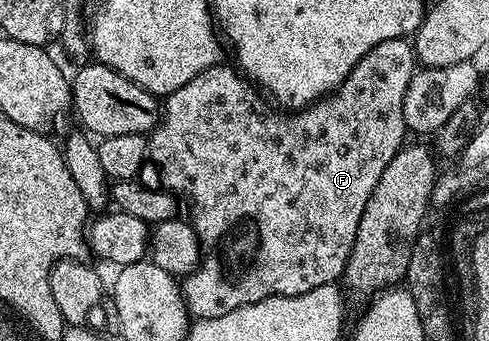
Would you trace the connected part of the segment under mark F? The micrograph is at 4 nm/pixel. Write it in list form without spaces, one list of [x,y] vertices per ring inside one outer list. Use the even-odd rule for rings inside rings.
[[[409,38],[382,41],[355,65],[352,73],[348,73],[348,77],[337,91],[293,113],[283,113],[278,109],[269,111],[266,108],[267,100],[259,94],[255,84],[233,66],[230,66],[231,68],[222,66],[215,65],[208,68],[204,73],[192,77],[188,85],[180,85],[180,89],[165,96],[160,122],[148,135],[148,159],[151,164],[155,163],[158,166],[158,175],[162,178],[161,186],[178,197],[186,194],[186,199],[190,202],[189,222],[194,224],[194,232],[198,235],[199,243],[203,248],[210,250],[211,247],[214,250],[214,259],[218,262],[218,275],[210,275],[209,262],[203,261],[191,275],[185,276],[181,284],[182,296],[186,299],[186,309],[195,320],[215,319],[232,313],[232,309],[240,309],[240,305],[264,301],[273,295],[284,297],[303,295],[312,289],[320,289],[320,285],[337,284],[343,278],[346,262],[350,260],[354,248],[356,233],[360,229],[360,217],[364,217],[364,209],[372,197],[372,189],[376,189],[380,175],[384,173],[384,169],[388,169],[388,161],[392,161],[407,142],[404,93],[408,89],[408,81],[412,81],[416,70],[416,56],[415,44]]]

